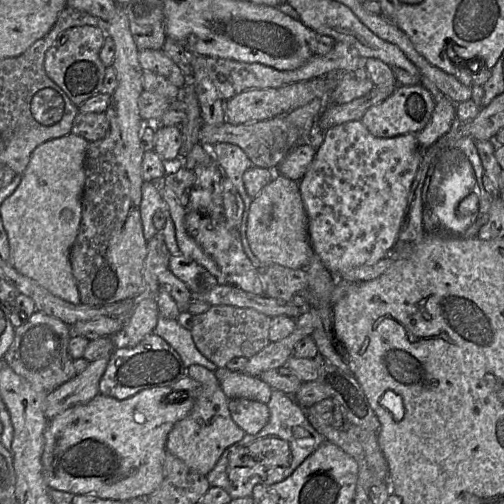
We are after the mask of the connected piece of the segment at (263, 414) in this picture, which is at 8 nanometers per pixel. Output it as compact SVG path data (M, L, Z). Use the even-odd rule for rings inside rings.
M229 399L228 409L234 423L246 434L257 434L269 421L268 406L255 400Z

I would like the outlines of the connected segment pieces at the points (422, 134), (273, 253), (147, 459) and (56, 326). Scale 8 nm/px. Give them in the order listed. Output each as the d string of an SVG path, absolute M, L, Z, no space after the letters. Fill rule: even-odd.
M447 97L437 101L429 123L418 133L408 133L416 134L417 141L422 150L428 149L451 129L453 123L456 121L456 105L456 103L453 103Z
M275 173L273 179L253 198L247 221L247 240L261 265L306 269L314 251L309 236L309 220L298 182Z
M171 386L145 389L123 400L98 393L89 402L73 406L49 420L41 456L47 485L51 489L73 495L89 495L117 501L149 496L163 480L168 434L176 422L189 414L195 404L192 398L183 401L166 399L171 393Z
M36 310L24 324L15 328L14 340L3 360L36 390L52 392L77 375L68 351L71 336L70 327L63 321Z

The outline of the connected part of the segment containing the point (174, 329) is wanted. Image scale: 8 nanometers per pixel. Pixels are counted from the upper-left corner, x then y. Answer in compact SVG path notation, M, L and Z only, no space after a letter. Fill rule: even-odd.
M159 316L153 334L162 337L175 349L185 367L185 375L186 369L193 364L204 366L214 373L217 370L218 367L197 349L191 331L179 325L176 319Z

